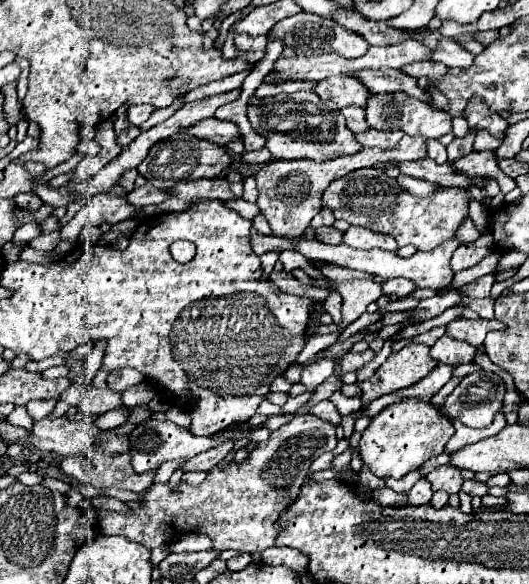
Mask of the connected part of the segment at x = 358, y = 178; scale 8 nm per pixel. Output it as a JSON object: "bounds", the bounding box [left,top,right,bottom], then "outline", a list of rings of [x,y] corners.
{"bounds":[322,168,472,250],"outline":[[[362,168],[346,178],[334,180],[322,196],[326,208],[334,212],[334,218],[346,220],[350,226],[364,226],[378,234],[390,234],[398,246],[414,244],[418,250],[434,250],[442,242],[454,238],[458,226],[468,218],[468,204],[472,200],[470,190],[438,188],[428,198],[412,196],[408,190],[382,168]]]}

